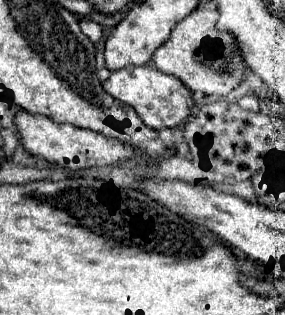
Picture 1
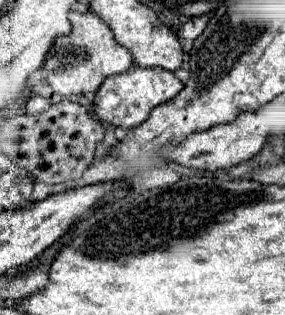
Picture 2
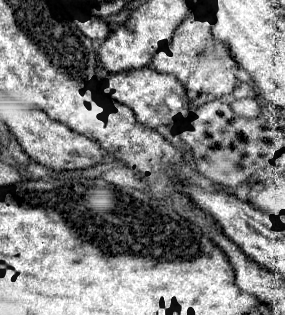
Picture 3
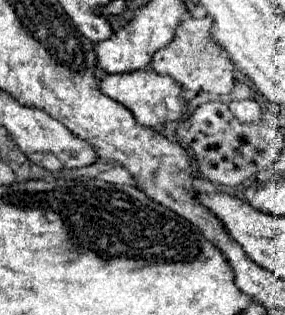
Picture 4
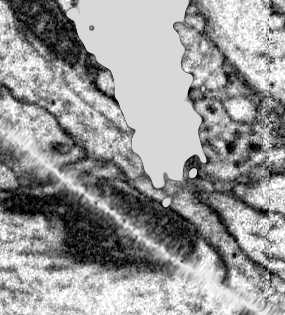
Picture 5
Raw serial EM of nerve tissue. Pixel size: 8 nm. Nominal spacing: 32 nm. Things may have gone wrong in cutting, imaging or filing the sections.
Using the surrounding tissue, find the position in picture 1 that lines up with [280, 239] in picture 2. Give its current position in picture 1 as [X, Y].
[4, 239]

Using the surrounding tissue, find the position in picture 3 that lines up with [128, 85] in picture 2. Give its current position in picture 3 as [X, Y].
[156, 85]

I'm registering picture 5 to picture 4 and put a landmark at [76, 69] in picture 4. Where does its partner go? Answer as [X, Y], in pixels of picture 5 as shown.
[70, 65]

